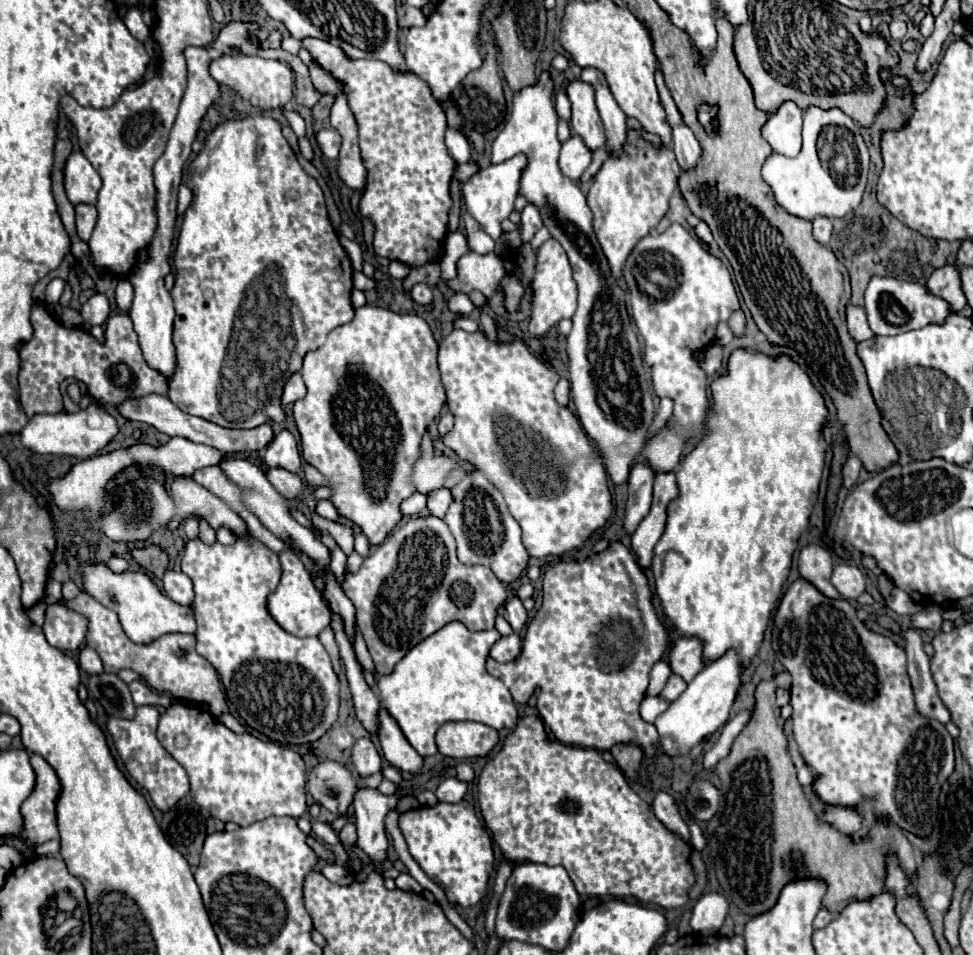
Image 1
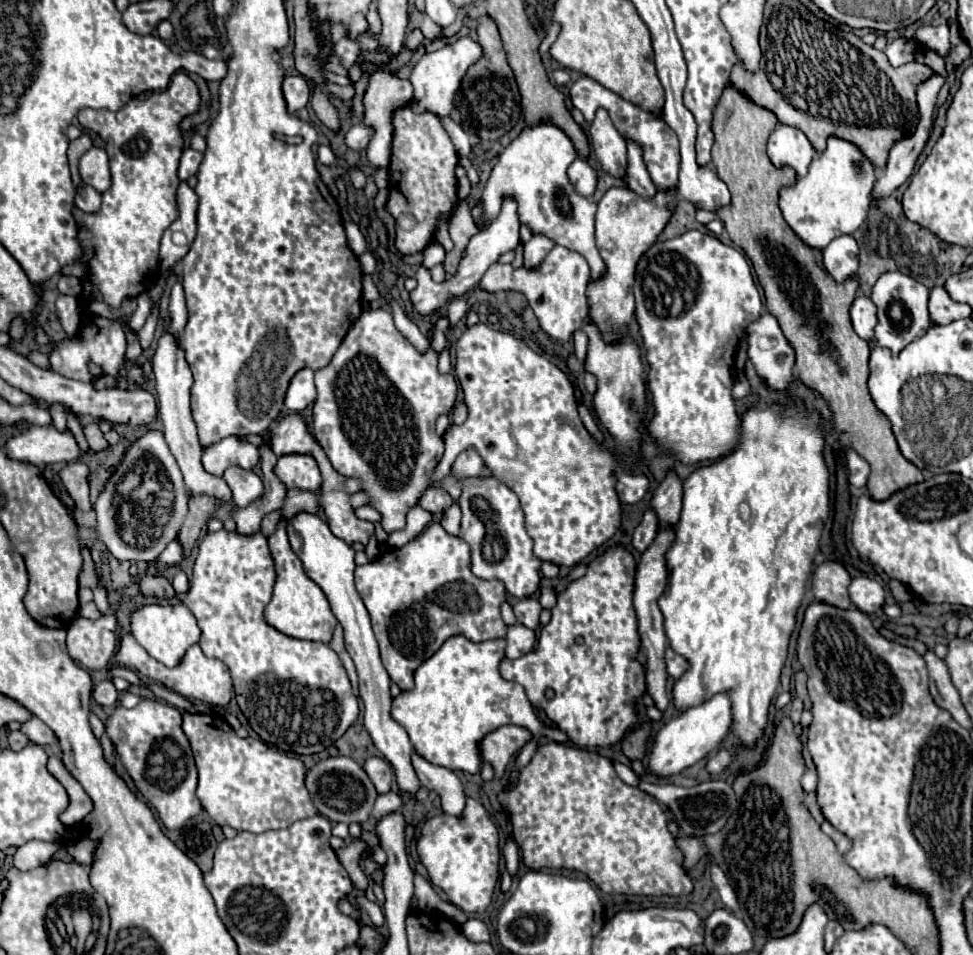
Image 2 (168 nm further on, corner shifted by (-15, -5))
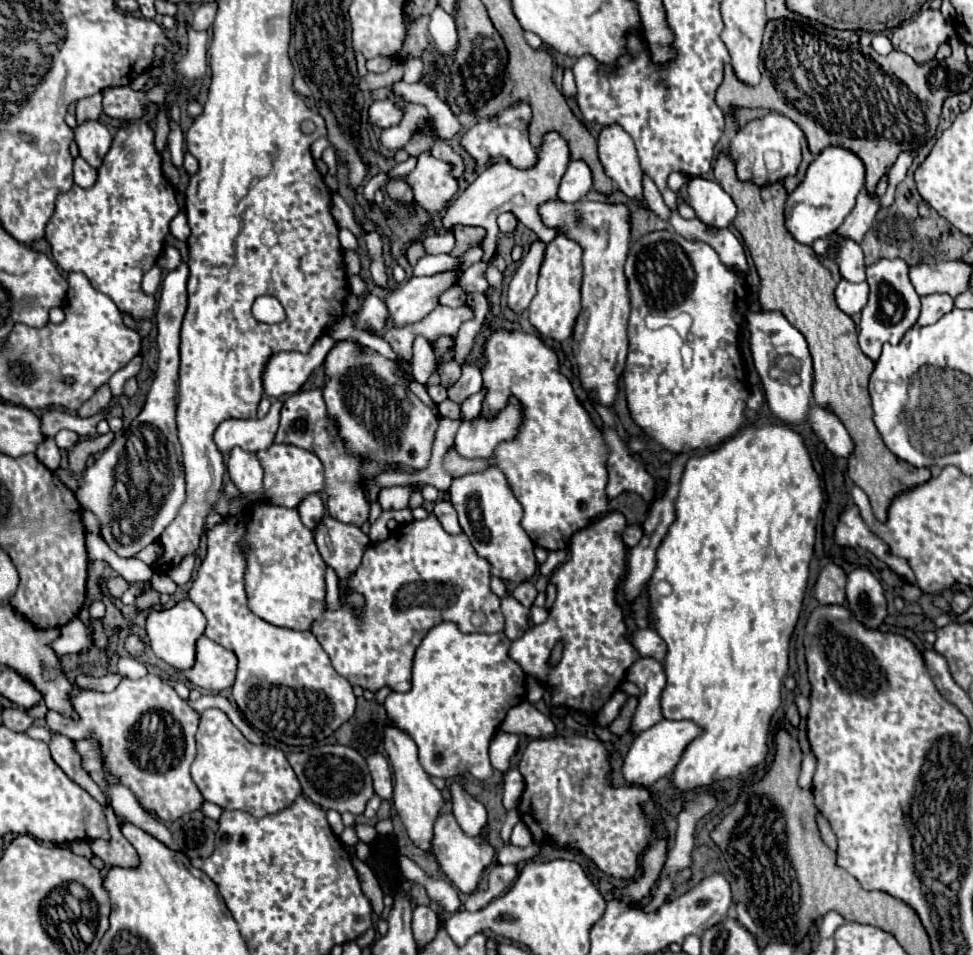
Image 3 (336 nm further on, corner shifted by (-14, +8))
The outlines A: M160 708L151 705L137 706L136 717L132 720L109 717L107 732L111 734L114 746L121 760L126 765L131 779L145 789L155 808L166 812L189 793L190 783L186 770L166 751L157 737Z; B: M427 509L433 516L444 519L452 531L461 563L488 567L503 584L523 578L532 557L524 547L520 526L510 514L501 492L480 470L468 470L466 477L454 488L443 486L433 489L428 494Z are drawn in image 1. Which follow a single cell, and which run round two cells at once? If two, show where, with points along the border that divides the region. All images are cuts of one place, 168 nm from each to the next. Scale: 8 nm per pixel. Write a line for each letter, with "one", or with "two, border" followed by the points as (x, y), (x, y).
A: one
B: two, border (451, 489), (452, 498), (443, 518)

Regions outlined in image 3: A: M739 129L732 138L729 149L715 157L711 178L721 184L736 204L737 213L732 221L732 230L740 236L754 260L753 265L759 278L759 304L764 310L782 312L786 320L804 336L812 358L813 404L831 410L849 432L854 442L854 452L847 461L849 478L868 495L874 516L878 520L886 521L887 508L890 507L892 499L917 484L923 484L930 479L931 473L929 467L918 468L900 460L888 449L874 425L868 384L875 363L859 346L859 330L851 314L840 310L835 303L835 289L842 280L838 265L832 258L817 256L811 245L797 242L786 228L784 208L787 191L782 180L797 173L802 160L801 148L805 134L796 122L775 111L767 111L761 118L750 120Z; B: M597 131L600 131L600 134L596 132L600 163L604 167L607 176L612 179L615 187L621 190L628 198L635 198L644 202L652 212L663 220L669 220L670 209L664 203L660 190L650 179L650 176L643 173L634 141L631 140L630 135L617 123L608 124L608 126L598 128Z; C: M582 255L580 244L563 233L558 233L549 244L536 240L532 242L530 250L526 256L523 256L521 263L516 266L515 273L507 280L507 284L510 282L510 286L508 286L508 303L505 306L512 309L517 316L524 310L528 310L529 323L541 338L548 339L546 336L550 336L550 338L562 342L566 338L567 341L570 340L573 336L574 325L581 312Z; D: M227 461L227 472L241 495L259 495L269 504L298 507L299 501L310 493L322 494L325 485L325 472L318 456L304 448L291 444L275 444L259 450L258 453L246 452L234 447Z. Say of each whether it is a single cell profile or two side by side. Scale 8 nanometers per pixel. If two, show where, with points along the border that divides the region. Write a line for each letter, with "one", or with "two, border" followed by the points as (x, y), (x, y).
A: two, border (729, 149), (739, 179), (750, 179), (758, 185), (781, 180)
B: two, border (643, 173), (641, 180), (643, 201)
C: two, border (547, 244), (538, 271), (536, 290), (531, 297), (527, 309)
D: two, border (257, 453), (256, 457), (263, 471), (262, 495)

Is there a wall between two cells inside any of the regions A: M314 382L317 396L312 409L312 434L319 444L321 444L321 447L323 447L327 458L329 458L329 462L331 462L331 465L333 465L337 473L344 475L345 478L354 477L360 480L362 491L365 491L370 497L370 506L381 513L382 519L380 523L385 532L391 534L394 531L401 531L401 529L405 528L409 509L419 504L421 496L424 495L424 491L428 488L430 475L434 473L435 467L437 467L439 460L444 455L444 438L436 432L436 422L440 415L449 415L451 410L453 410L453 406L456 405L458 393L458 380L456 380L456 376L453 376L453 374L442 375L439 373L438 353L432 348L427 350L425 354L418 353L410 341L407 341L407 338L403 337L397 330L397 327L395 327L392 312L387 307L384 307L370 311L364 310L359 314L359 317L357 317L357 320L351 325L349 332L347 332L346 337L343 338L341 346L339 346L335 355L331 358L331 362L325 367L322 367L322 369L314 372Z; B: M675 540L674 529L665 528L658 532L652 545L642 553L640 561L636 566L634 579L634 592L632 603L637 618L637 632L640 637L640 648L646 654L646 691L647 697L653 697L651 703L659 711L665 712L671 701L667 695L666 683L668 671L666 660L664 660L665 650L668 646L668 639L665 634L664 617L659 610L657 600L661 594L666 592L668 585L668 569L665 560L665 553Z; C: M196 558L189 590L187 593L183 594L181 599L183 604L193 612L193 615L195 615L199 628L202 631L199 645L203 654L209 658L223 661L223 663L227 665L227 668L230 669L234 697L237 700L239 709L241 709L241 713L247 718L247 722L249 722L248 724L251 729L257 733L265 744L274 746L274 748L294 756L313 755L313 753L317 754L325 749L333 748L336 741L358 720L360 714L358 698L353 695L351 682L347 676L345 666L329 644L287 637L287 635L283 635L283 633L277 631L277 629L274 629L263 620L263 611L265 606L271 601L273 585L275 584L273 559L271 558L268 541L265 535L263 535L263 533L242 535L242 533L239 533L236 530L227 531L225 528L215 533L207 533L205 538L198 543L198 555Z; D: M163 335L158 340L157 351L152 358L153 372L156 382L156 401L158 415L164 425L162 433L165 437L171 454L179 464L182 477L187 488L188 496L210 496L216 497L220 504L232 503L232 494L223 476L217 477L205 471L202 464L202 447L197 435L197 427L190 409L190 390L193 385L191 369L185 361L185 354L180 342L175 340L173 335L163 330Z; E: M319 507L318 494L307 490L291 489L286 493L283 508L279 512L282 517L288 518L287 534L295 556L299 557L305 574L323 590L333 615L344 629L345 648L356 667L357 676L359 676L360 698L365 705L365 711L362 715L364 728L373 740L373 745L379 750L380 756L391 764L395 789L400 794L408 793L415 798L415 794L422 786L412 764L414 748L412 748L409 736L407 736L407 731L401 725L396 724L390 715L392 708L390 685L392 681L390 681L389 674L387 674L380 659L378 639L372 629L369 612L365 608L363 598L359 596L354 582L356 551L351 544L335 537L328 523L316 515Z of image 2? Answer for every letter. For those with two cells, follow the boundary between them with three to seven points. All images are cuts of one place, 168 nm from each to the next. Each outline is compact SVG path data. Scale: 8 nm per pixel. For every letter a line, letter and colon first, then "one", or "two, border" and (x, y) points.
A: one
B: one
C: one
D: one
E: two, border (315, 514), (299, 512), (288, 518)

